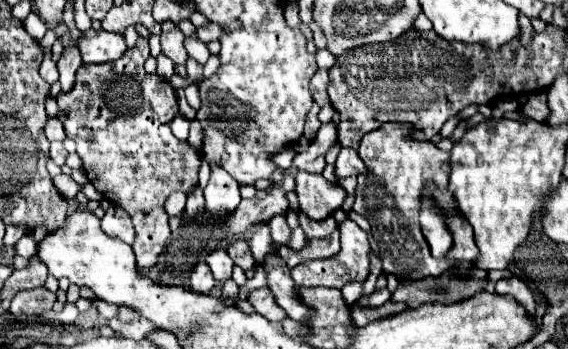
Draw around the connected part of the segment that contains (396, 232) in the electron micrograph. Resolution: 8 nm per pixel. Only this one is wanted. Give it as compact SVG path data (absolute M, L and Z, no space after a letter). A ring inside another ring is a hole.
M382 123L376 131L370 131L362 137L358 153L368 167L368 179L364 175L358 177L354 211L364 215L370 223L370 233L380 247L380 259L384 273L394 273L398 277L422 279L428 275L442 275L444 271L456 267L458 271L468 271L472 259L478 249L472 241L472 227L456 217L456 209L452 205L450 195L446 193L448 183L448 151L438 149L432 141L420 141L412 137L414 127L410 123ZM424 181L434 181L440 187L438 207L448 215L448 225L454 235L454 249L446 259L432 259L428 243L422 239L422 231L418 225L420 211L420 193Z

